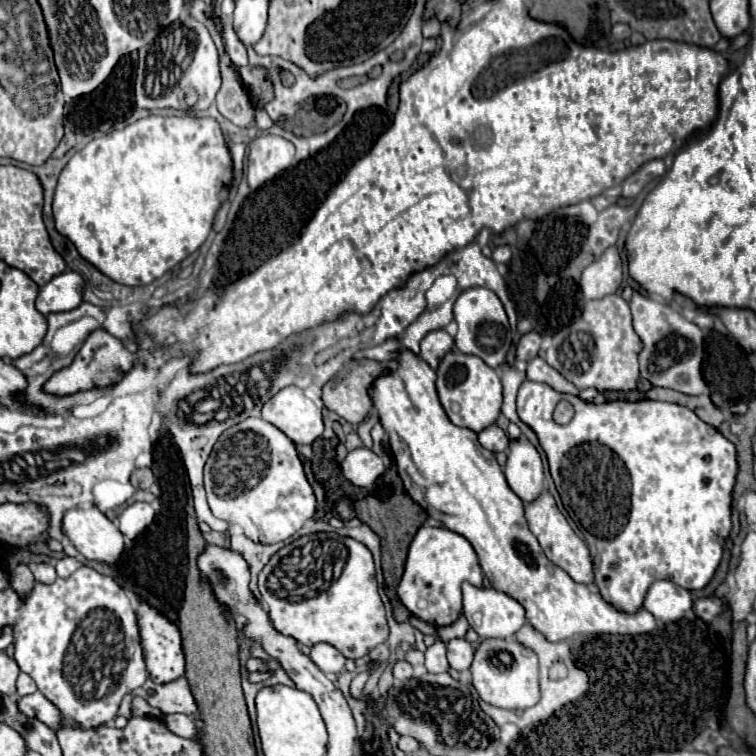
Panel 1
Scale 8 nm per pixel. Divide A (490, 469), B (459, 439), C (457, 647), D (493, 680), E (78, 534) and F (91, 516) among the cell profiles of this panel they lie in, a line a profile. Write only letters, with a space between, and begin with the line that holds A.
A B
C
D
E F

